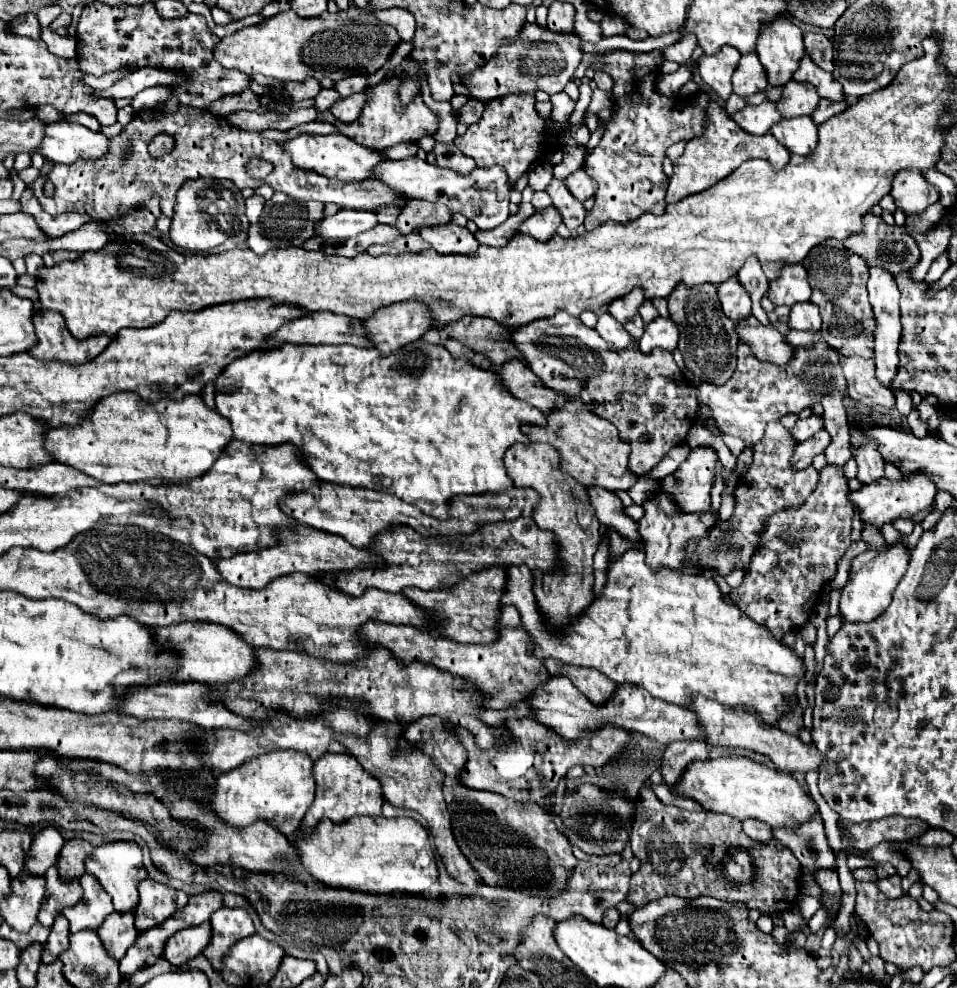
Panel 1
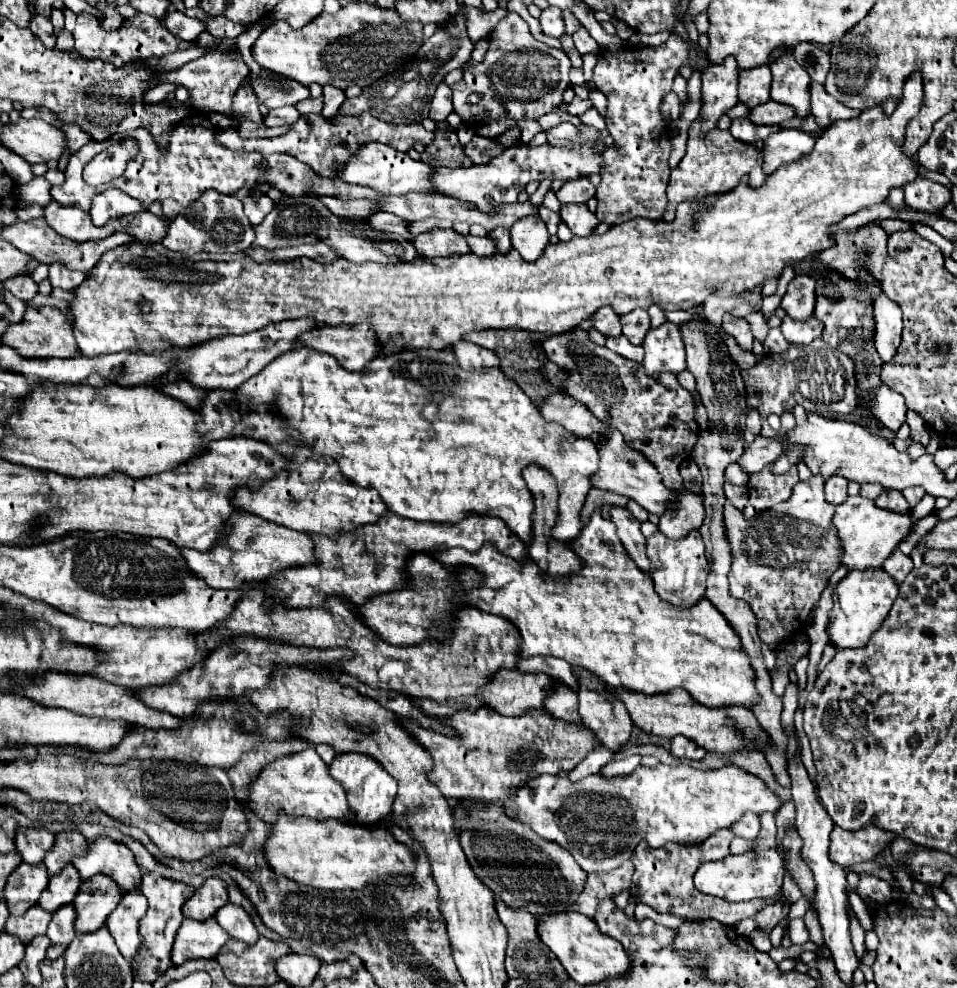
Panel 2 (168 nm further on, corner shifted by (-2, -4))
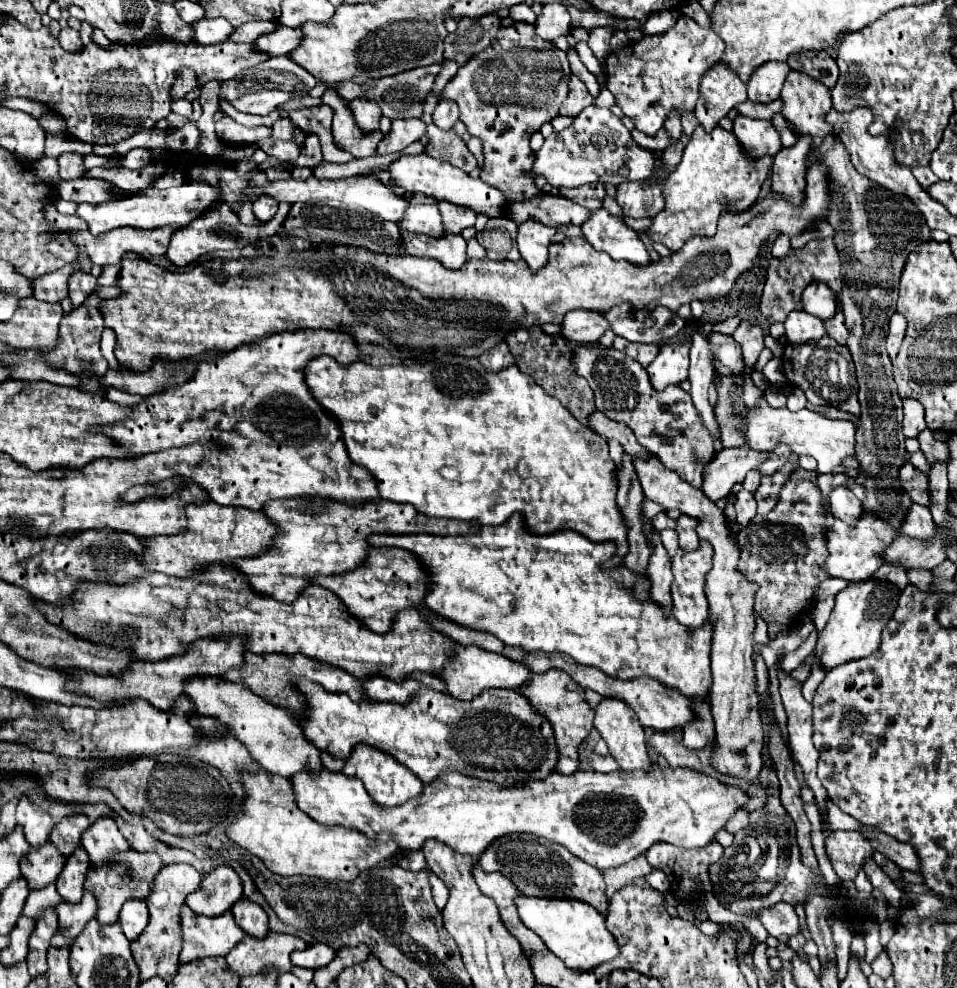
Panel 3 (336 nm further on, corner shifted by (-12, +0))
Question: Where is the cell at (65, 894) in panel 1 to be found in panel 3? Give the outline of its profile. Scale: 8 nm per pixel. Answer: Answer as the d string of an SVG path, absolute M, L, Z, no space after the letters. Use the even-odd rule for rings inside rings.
M78 847L68 859L66 865L60 873L60 877L56 879L56 889L62 895L62 899L66 903L78 903L84 895L84 879L86 873L90 869L90 861L88 855L82 847Z

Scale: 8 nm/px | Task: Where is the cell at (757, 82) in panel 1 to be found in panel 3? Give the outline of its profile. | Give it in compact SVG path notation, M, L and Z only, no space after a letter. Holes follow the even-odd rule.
M764 63L756 67L752 79L748 81L748 99L754 103L770 103L780 97L780 89L788 75L788 63Z

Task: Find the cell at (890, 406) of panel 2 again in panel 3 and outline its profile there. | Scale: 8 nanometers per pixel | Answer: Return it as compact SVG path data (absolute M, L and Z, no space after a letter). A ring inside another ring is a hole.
M906 399L904 401L904 435L916 437L922 429L926 429L924 407L916 399Z

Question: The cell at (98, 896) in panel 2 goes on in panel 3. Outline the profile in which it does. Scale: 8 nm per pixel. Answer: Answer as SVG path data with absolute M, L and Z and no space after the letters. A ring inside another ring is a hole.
M134 849L120 853L116 857L116 861L102 865L98 869L90 869L84 881L84 889L90 891L96 901L98 901L98 913L96 913L96 921L100 925L112 925L118 919L118 911L120 907L128 901L128 899L146 899L150 893L150 885L154 875L162 869L162 861L158 855L152 853L138 853Z

